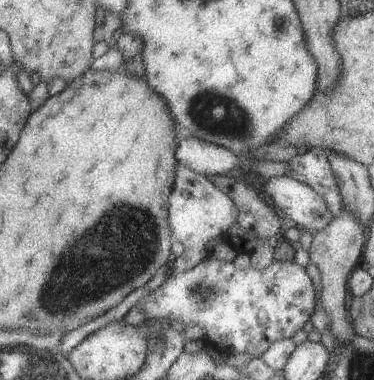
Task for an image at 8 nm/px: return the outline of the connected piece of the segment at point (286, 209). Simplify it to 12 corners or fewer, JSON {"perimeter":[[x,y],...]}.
{"perimeter":[[288,176],[264,185],[274,209],[296,227],[333,220],[312,187]]}

